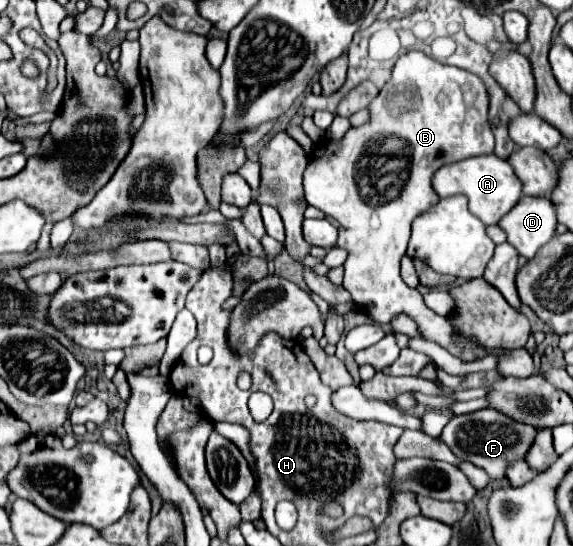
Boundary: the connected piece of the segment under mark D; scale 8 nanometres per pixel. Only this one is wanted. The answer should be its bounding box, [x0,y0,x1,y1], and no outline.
[499,196,557,260]

